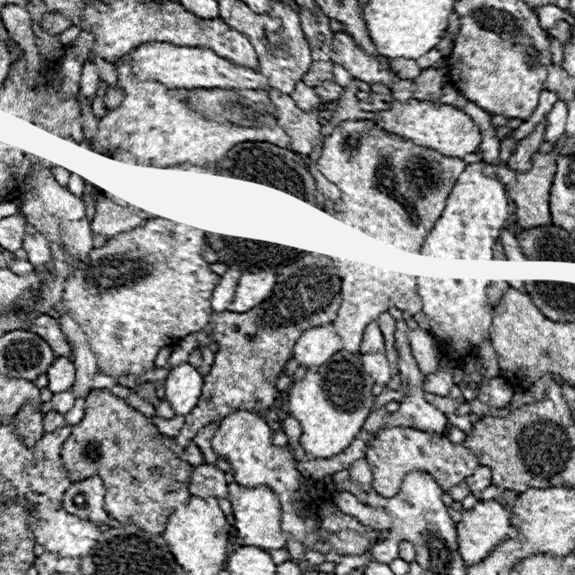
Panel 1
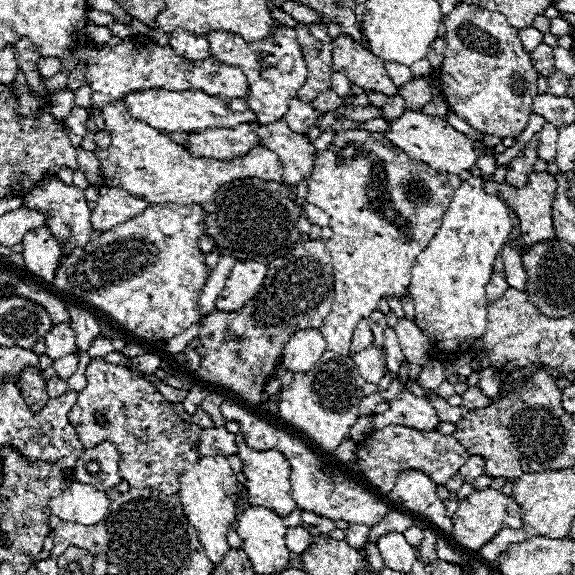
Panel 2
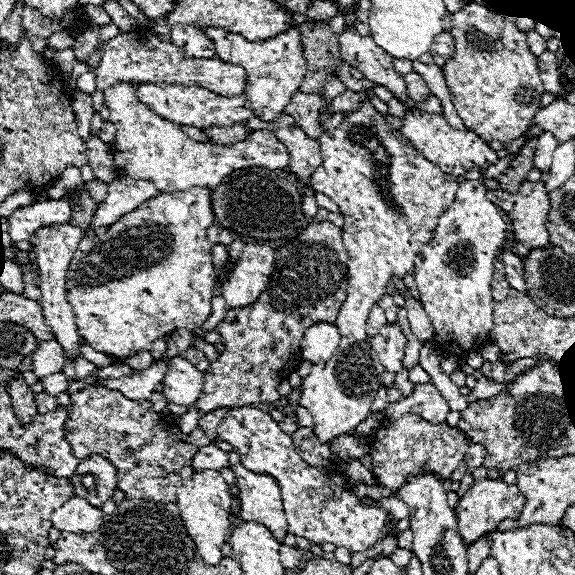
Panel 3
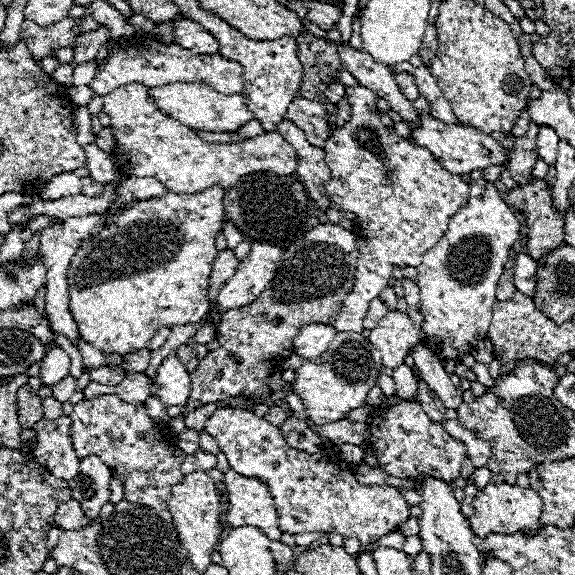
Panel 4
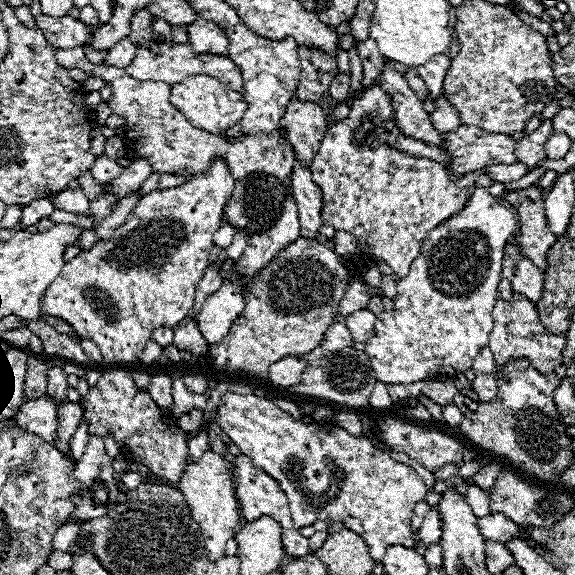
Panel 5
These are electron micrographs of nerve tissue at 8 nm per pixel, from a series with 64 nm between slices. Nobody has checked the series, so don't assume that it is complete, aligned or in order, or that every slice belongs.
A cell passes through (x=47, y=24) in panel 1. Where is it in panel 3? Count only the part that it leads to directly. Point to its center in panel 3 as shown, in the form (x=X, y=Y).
(x=61, y=41)

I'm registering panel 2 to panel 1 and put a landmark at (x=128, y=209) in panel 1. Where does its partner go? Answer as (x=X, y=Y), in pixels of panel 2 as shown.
(x=128, y=199)

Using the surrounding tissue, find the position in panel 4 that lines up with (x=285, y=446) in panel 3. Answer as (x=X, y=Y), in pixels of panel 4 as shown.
(x=275, y=441)

